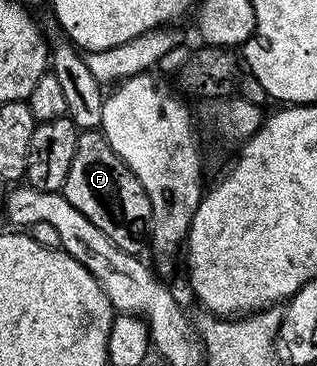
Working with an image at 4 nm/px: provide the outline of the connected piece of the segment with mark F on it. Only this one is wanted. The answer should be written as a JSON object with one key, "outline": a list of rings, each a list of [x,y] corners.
{"outline":[[[79,132],[76,155],[72,155],[72,167],[68,167],[68,179],[61,192],[65,193],[68,203],[72,203],[80,215],[88,215],[88,219],[92,219],[116,247],[129,253],[143,252],[142,244],[147,244],[150,232],[152,203],[144,187],[140,187],[140,179],[136,179],[124,159],[112,151],[101,132]]]}

